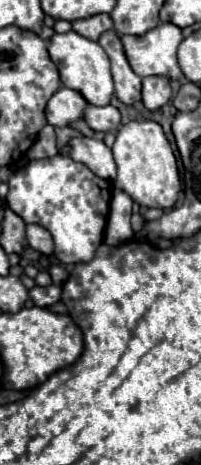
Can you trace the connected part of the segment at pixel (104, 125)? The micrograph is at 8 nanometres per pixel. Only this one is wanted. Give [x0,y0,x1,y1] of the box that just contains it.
[85,104,121,132]

